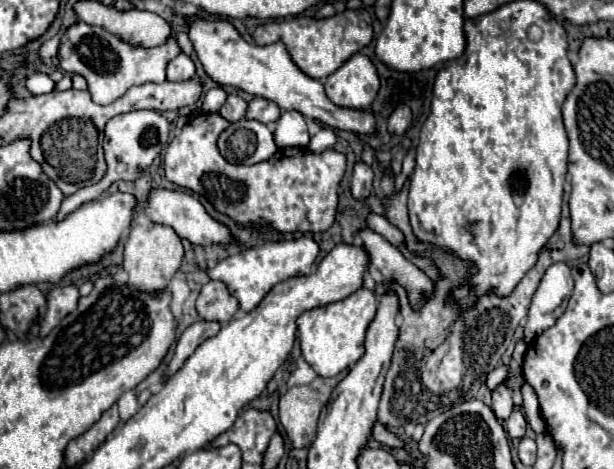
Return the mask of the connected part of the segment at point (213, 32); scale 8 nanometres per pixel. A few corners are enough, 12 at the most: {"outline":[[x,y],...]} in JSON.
{"outline":[[225,21],[189,39],[217,85],[333,129],[377,135],[367,109],[337,107],[281,41],[251,45]]}

